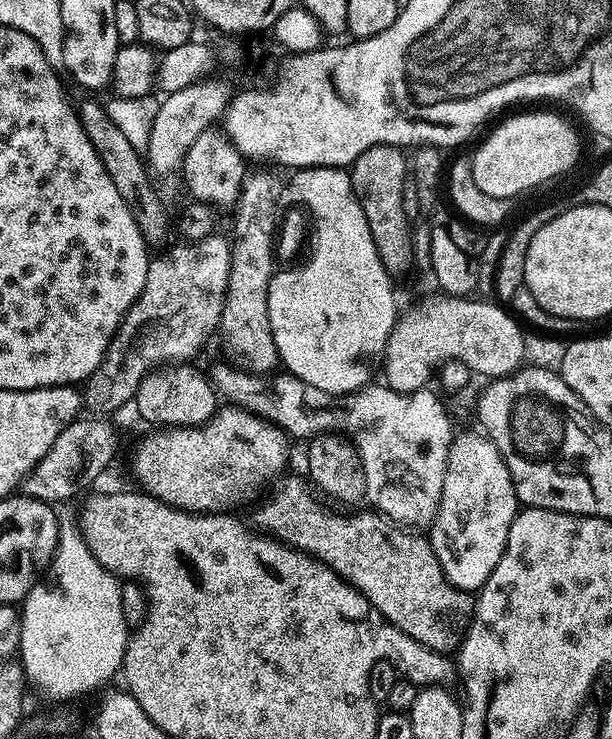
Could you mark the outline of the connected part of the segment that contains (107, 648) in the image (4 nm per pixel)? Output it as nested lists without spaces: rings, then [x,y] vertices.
[[[66,518],[61,519],[58,546],[48,566],[46,579],[30,590],[28,597],[22,601],[20,612],[18,660],[24,666],[24,675],[31,687],[33,684],[46,695],[60,700],[56,702],[68,702],[71,696],[80,696],[83,692],[102,687],[115,672],[117,675],[121,671],[130,629],[122,618],[120,585],[121,581],[107,572],[94,554],[90,554],[79,527],[73,521],[71,524]]]

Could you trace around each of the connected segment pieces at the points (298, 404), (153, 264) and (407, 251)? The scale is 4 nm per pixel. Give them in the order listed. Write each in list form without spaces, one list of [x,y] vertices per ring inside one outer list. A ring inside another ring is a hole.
[[[224,362],[220,368],[220,384],[218,380],[219,397],[233,407],[245,408],[248,412],[271,421],[293,439],[296,437],[308,440],[322,433],[331,432],[339,432],[350,437],[365,470],[366,500],[373,504],[369,505],[379,515],[400,526],[431,525],[436,518],[436,508],[442,496],[442,482],[446,474],[446,462],[454,429],[443,402],[430,391],[430,388],[403,393],[396,392],[385,384],[378,384],[378,386],[367,384],[331,403],[324,390],[305,384],[290,371],[284,370],[281,373],[271,377],[272,387],[256,391],[255,384],[249,382],[252,380],[251,373],[243,372],[235,365]]]
[[[213,234],[192,243],[180,242],[170,256],[149,259],[146,286],[130,306],[116,335],[108,344],[102,362],[82,384],[82,404],[92,414],[112,414],[123,404],[131,405],[142,378],[163,362],[188,362],[204,344],[204,338],[217,329],[224,296],[228,293],[228,275],[232,265],[232,245],[219,234]]]
[[[379,144],[370,146],[350,166],[352,189],[362,206],[362,214],[366,214],[366,226],[370,226],[370,238],[374,238],[374,246],[378,250],[378,258],[382,258],[382,266],[393,278],[407,274],[416,264],[416,244],[412,240],[412,228],[408,225],[408,212],[404,209],[404,179],[410,176],[410,160],[405,149],[395,144]]]

